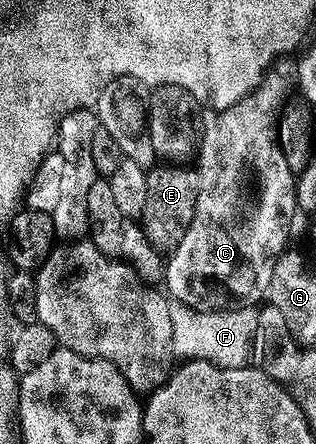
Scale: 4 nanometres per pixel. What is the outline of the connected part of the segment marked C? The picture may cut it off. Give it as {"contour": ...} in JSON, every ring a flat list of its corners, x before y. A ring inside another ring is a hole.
{"contour":[[268,70,259,86,243,99,236,100,231,107,222,108,216,114,219,116,215,124,202,132,197,152,197,209,193,213,193,221,189,221,189,229,185,229,181,241,165,259,165,291,175,303,184,303,186,307,215,309,226,304,223,302,227,295,232,295,235,301,262,300,271,283,275,261,288,246,291,218,297,212,297,175,294,175,293,164,277,138,275,126,277,116,288,102,287,94,291,87,293,91,293,79,290,74,287,76,285,72,275,70]]}

